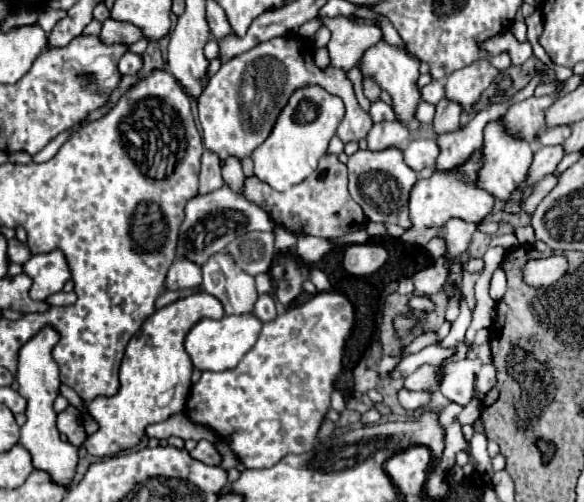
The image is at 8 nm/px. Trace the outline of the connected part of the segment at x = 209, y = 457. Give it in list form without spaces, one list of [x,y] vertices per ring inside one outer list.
[[[199,441],[197,447],[191,451],[191,457],[199,459],[199,461],[203,461],[207,465],[219,465],[221,463],[221,453],[209,441]]]

